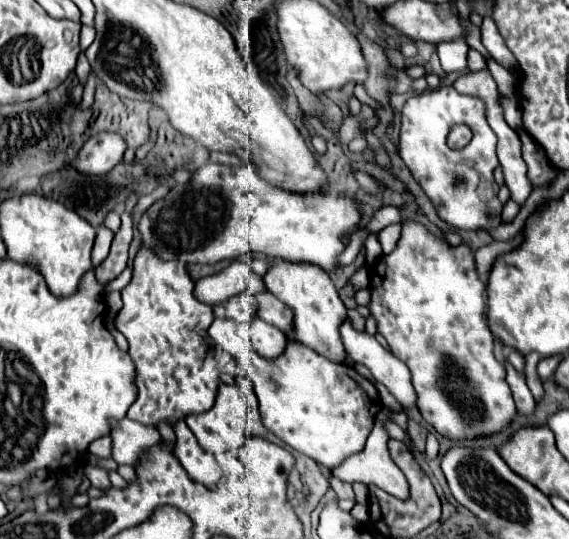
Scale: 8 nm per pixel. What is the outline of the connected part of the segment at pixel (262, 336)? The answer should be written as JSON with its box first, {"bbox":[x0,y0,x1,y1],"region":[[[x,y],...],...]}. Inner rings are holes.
{"bbox":[249,317,287,359],"region":[[[257,317],[249,323],[249,335],[255,351],[265,359],[279,357],[287,347],[287,335],[281,329],[275,329],[273,325],[267,325]]]}

